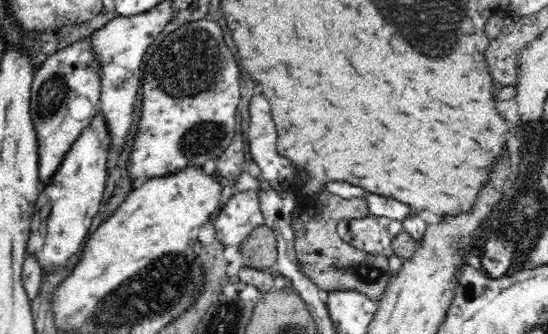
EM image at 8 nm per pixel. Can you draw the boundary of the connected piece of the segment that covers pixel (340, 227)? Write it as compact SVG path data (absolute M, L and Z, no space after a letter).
M369 215L362 219L342 219L337 223L337 232L345 243L359 251L388 258L395 255L391 244L402 231L402 222L387 217Z

